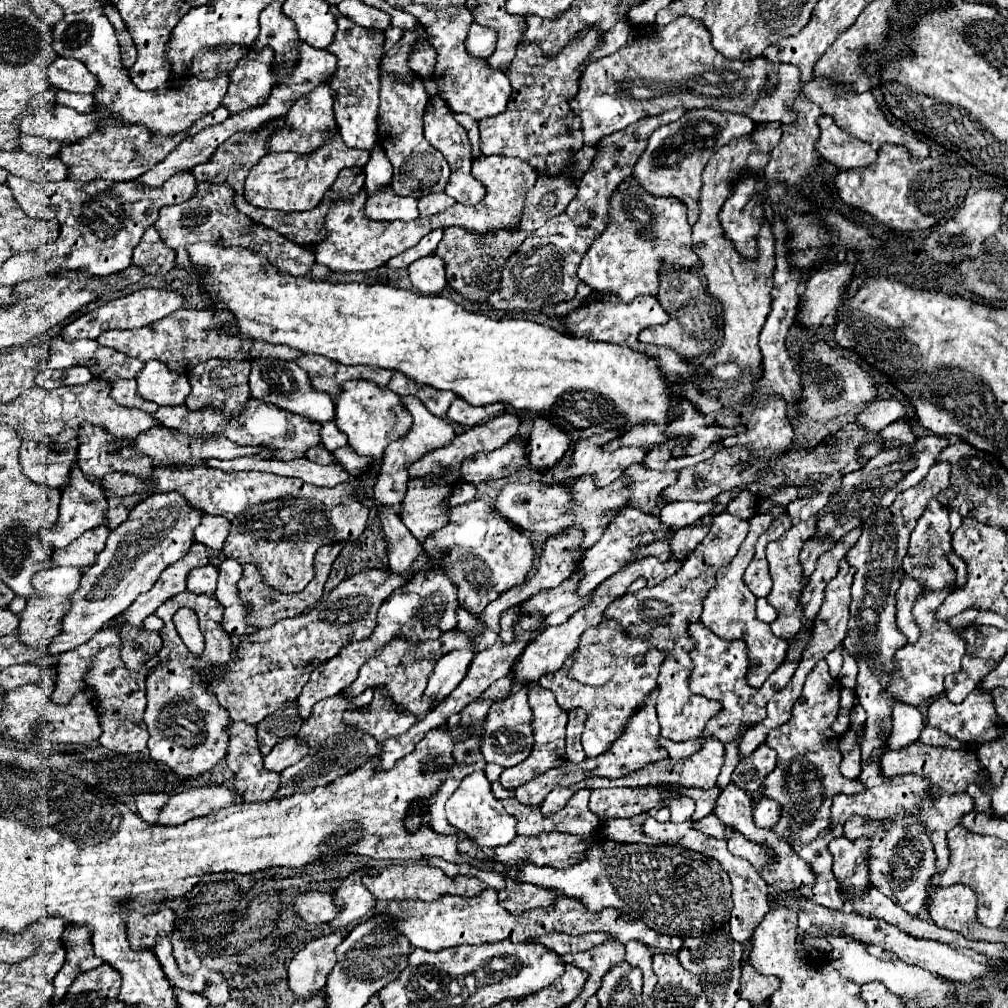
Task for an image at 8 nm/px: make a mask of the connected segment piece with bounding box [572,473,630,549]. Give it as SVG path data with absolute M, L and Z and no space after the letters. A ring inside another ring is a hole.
M582 475L572 483L574 497L578 497L578 503L574 503L574 517L582 519L576 527L584 529L584 543L582 549L590 549L606 531L610 521L626 507L626 501L630 501L630 481L618 479L608 487L596 487L594 477Z

